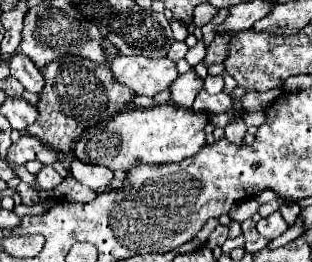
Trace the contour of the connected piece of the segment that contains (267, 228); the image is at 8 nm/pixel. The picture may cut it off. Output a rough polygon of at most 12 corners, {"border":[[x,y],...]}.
{"border":[[280,212],[262,218],[256,226],[266,238],[278,238],[288,230]]}

